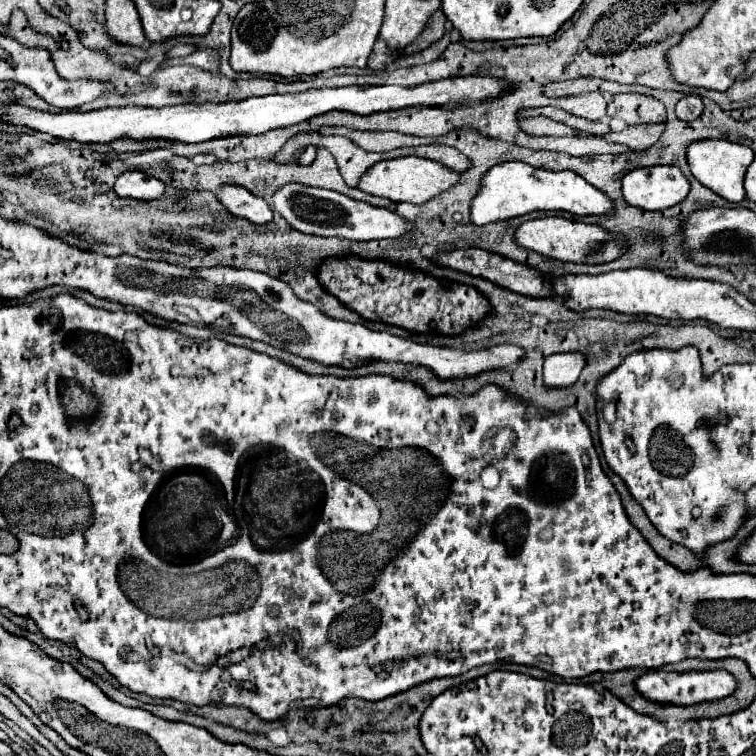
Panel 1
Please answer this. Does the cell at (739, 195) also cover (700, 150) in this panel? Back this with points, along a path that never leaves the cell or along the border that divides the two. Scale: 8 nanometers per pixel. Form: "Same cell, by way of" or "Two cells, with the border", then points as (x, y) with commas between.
Same cell, by way of (716, 173)

